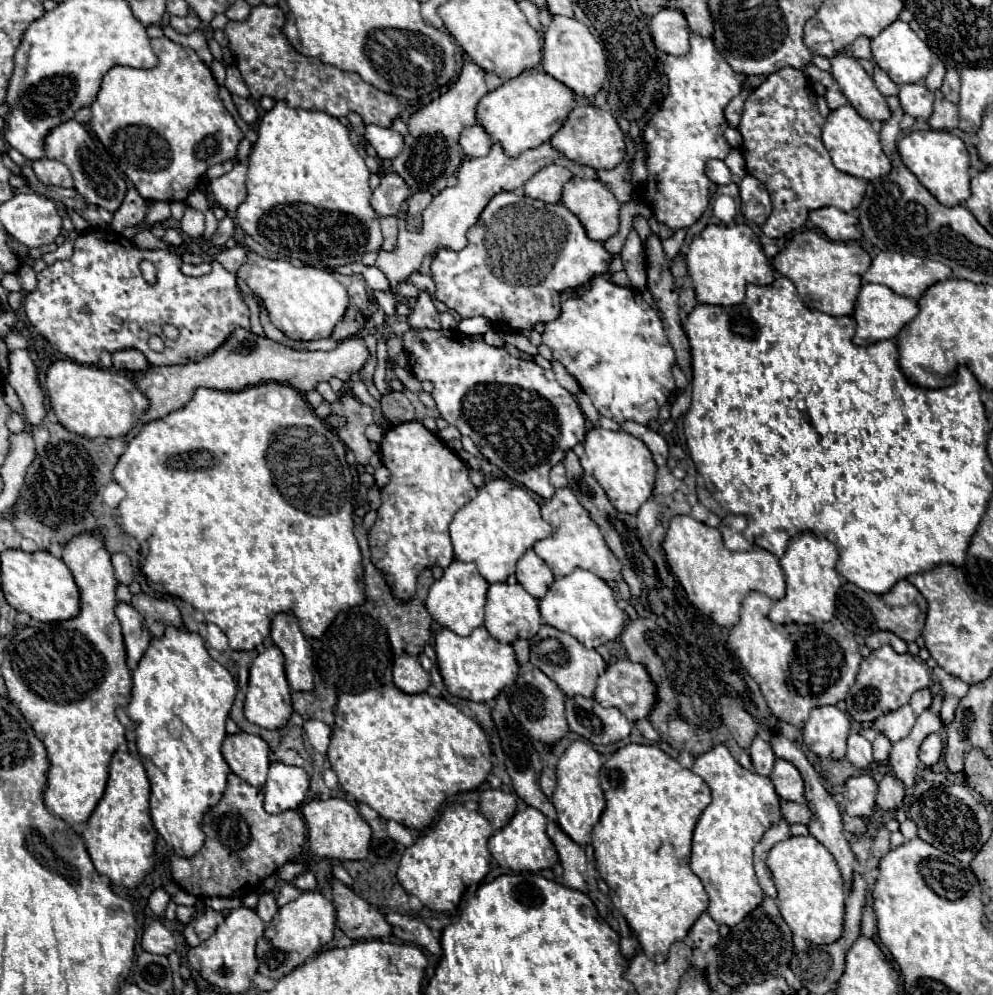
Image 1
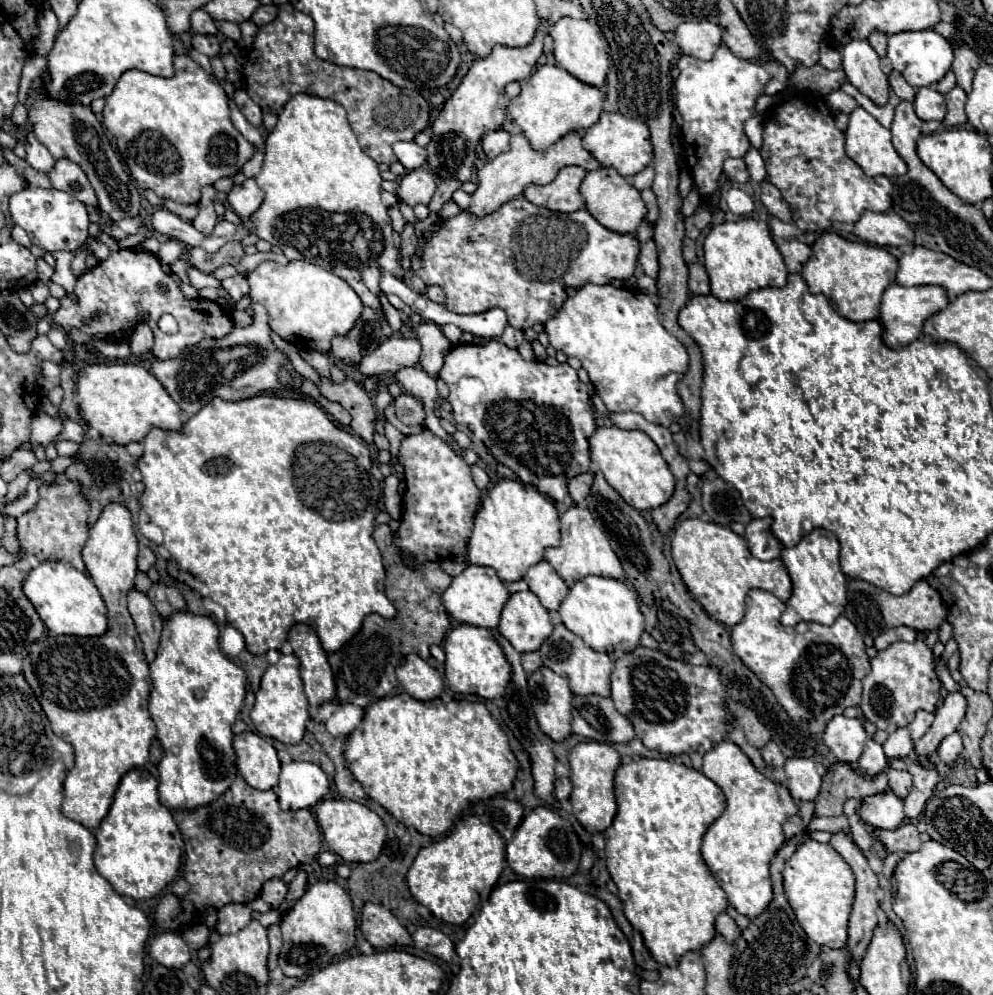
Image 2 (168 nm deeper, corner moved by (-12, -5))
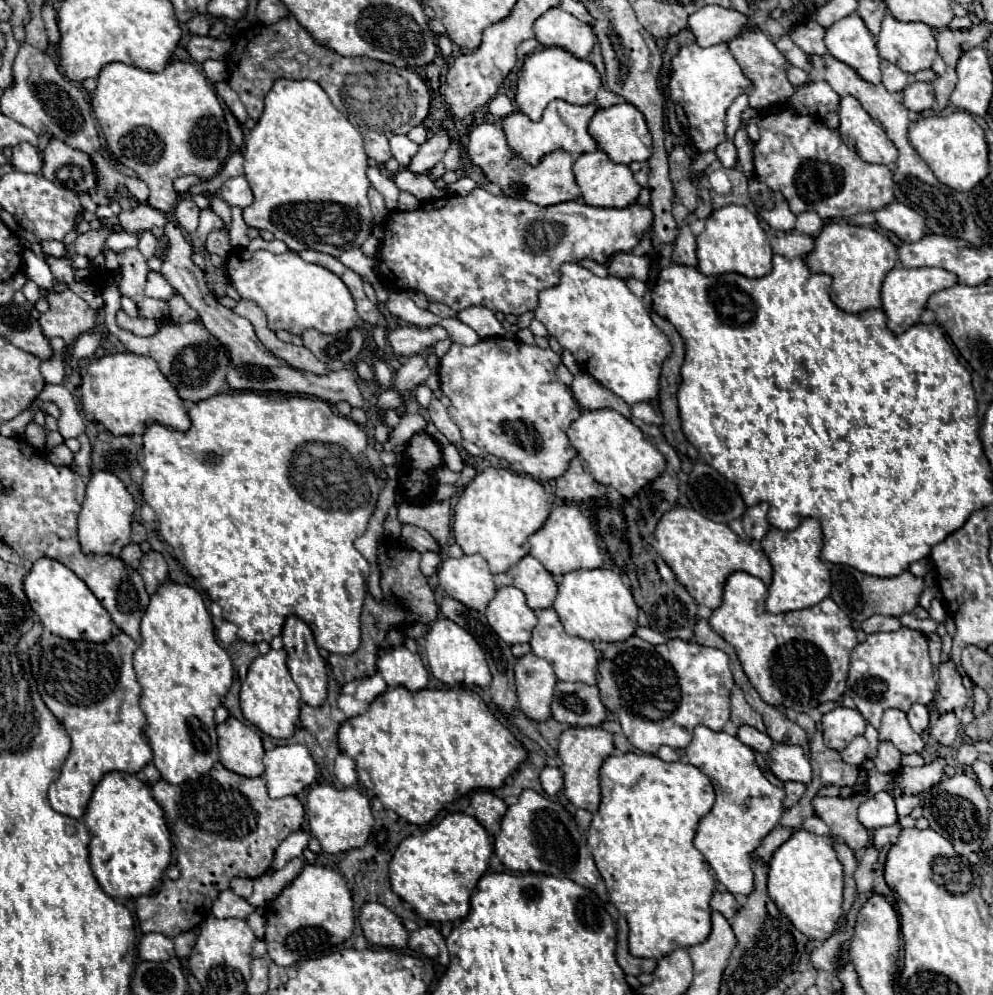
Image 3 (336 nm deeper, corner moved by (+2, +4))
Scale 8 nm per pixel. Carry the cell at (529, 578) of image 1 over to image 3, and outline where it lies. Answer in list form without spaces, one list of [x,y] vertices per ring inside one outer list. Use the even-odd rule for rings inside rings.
[[[525,555],[509,573],[515,579],[515,587],[525,593],[531,609],[545,609],[553,605],[557,597],[557,583],[535,557]]]

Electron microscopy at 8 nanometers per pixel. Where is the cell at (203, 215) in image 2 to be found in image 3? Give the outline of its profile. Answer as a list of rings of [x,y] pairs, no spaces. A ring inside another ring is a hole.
[[[181,197],[175,205],[175,219],[179,221],[181,229],[187,231],[187,233],[193,233],[199,225],[199,207],[193,203],[191,197]]]

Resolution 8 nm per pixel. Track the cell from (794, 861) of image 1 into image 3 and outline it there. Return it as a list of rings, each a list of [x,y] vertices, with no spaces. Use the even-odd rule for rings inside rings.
[[[805,829],[795,831],[773,855],[771,863],[769,863],[769,881],[767,881],[767,889],[769,889],[769,897],[771,901],[779,907],[779,911],[809,939],[817,939],[817,941],[825,941],[827,937],[831,937],[831,933],[837,929],[837,921],[843,915],[841,903],[843,903],[843,865],[837,859],[835,849],[831,847],[827,837],[819,837],[813,835]]]

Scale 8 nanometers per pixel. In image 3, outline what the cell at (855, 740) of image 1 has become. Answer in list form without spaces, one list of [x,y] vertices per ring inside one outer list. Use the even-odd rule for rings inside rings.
[[[855,737],[843,751],[841,751],[841,759],[845,763],[857,765],[861,767],[861,763],[867,759],[867,739],[865,737]]]

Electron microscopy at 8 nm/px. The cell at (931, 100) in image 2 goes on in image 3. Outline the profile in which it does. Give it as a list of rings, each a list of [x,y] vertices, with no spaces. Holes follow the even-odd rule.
[[[911,83],[909,87],[905,87],[905,107],[909,111],[925,111],[925,109],[931,109],[933,101],[935,101],[935,95],[933,95],[933,87],[929,83]]]

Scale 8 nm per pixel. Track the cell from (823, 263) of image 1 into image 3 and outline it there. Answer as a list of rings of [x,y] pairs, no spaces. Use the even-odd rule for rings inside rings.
[[[827,223],[815,237],[813,253],[807,255],[807,265],[811,267],[811,271],[829,273],[833,277],[831,299],[839,309],[847,313],[881,307],[881,283],[885,275],[897,265],[897,261],[897,247],[883,233],[873,227],[847,223]]]

